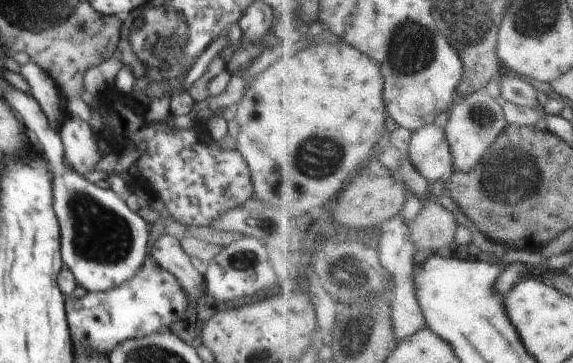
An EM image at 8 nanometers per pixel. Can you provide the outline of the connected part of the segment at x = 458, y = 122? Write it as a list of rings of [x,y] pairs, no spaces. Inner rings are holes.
[[[486,88],[458,101],[451,108],[451,118],[446,128],[452,143],[457,170],[469,172],[475,169],[509,125],[504,106],[501,106]]]

